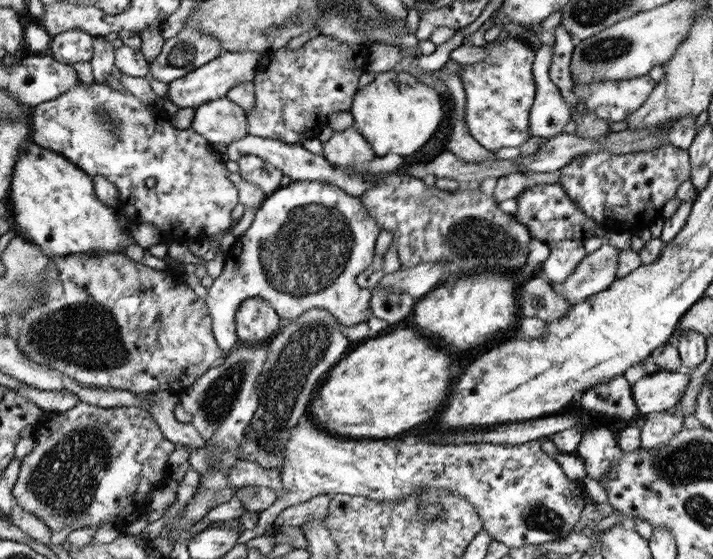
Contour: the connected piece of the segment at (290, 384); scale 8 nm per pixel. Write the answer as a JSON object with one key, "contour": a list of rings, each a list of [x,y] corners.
{"contour":[[[322,307],[311,308],[304,315],[291,319],[284,323],[281,330],[267,343],[267,363],[262,368],[262,373],[256,383],[259,396],[259,408],[251,420],[250,429],[246,430],[246,438],[241,444],[245,461],[254,462],[264,469],[277,469],[282,472],[285,466],[285,446],[291,440],[291,430],[298,424],[298,420],[308,415],[308,402],[316,390],[316,384],[320,378],[326,376],[334,364],[340,361],[342,356],[348,354],[350,342],[346,334],[342,332],[343,322],[339,317]]]}

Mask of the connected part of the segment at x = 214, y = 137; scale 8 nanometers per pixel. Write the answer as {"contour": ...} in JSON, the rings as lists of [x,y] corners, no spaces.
{"contour":[[[227,98],[210,100],[210,102],[196,106],[194,109],[196,111],[190,128],[200,133],[200,135],[205,136],[213,145],[232,144],[235,143],[236,140],[242,140],[244,136],[248,135],[248,112],[233,100],[228,100]]]}

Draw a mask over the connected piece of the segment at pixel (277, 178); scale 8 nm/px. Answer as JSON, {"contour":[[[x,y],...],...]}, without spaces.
{"contour":[[[248,155],[238,160],[240,170],[238,175],[248,182],[252,182],[260,189],[262,193],[271,195],[280,185],[283,172],[278,166],[267,163],[256,155]]]}

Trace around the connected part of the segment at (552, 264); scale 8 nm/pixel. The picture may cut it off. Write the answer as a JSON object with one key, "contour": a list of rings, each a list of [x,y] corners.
{"contour":[[[562,240],[551,243],[551,253],[545,260],[542,270],[547,274],[549,283],[562,283],[570,273],[576,270],[586,256],[584,240]]]}

